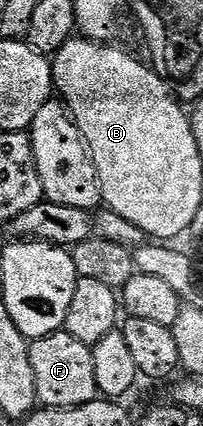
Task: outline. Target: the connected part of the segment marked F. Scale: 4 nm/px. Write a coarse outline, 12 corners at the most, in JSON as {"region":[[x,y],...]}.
{"region":[[66,329],[30,343],[38,405],[100,397],[90,346]]}

